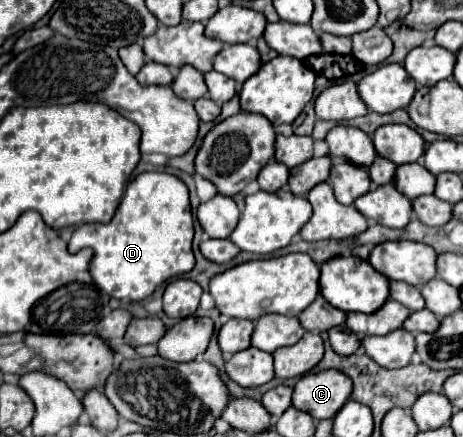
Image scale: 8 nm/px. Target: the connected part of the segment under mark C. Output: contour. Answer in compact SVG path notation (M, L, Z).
M338 370L306 374L294 386L292 404L316 420L330 420L350 400L352 390L352 380Z

